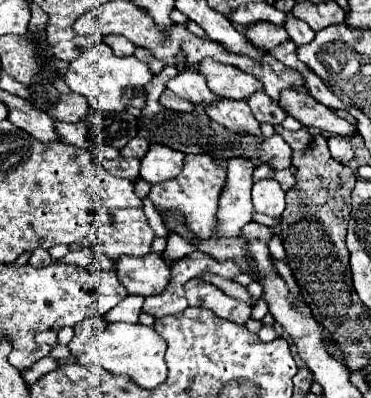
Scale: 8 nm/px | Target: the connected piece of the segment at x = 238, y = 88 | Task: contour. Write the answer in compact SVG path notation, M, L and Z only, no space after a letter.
M205 59L197 65L197 71L207 79L207 87L213 93L227 97L227 99L241 101L263 89L263 85L257 77L253 77L233 65L223 65L223 63Z

